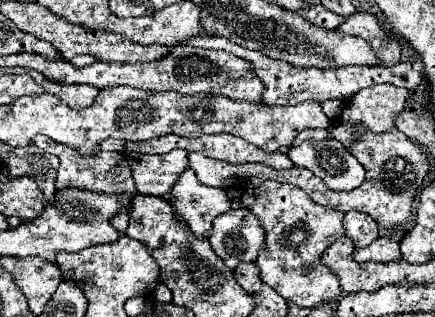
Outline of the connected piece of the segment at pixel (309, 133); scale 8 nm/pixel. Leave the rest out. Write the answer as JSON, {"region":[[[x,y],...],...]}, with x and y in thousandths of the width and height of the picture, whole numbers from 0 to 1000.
{"region":[[[708,407],[690,416],[690,426],[671,445],[671,457],[690,457],[694,445],[743,445],[745,438],[749,438],[749,413]]]}

